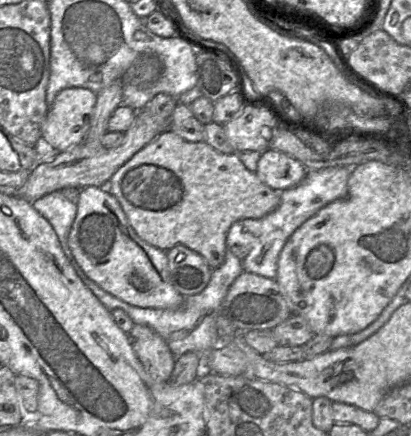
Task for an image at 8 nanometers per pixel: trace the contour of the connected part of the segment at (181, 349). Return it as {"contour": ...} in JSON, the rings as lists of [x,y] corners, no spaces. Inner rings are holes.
{"contour":[[[326,167],[318,170],[308,170],[305,178],[295,187],[281,192],[280,203],[275,210],[258,219],[242,219],[236,221],[229,229],[226,240],[226,255],[223,264],[214,269],[211,280],[207,287],[199,294],[186,297],[184,304],[177,309],[155,309],[141,308],[128,304],[112,294],[103,290],[94,281],[89,279],[75,261],[68,246],[68,236],[77,214],[77,205],[68,200],[60,191],[55,191],[44,195],[32,203],[33,208],[41,214],[53,227],[61,243],[66,257],[71,262],[77,272],[77,275],[83,281],[99,301],[110,311],[120,308],[124,310],[133,320],[135,325],[145,325],[157,332],[168,344],[171,352],[175,357],[184,355],[187,352],[204,352],[209,353],[215,347],[220,345],[220,338],[216,327],[215,313],[221,310],[225,297],[234,283],[242,274],[255,273],[266,278],[275,279],[278,272],[278,259],[280,253],[292,234],[309,218],[315,215],[322,207],[327,204],[347,196],[348,178],[352,168],[347,167]]]}

